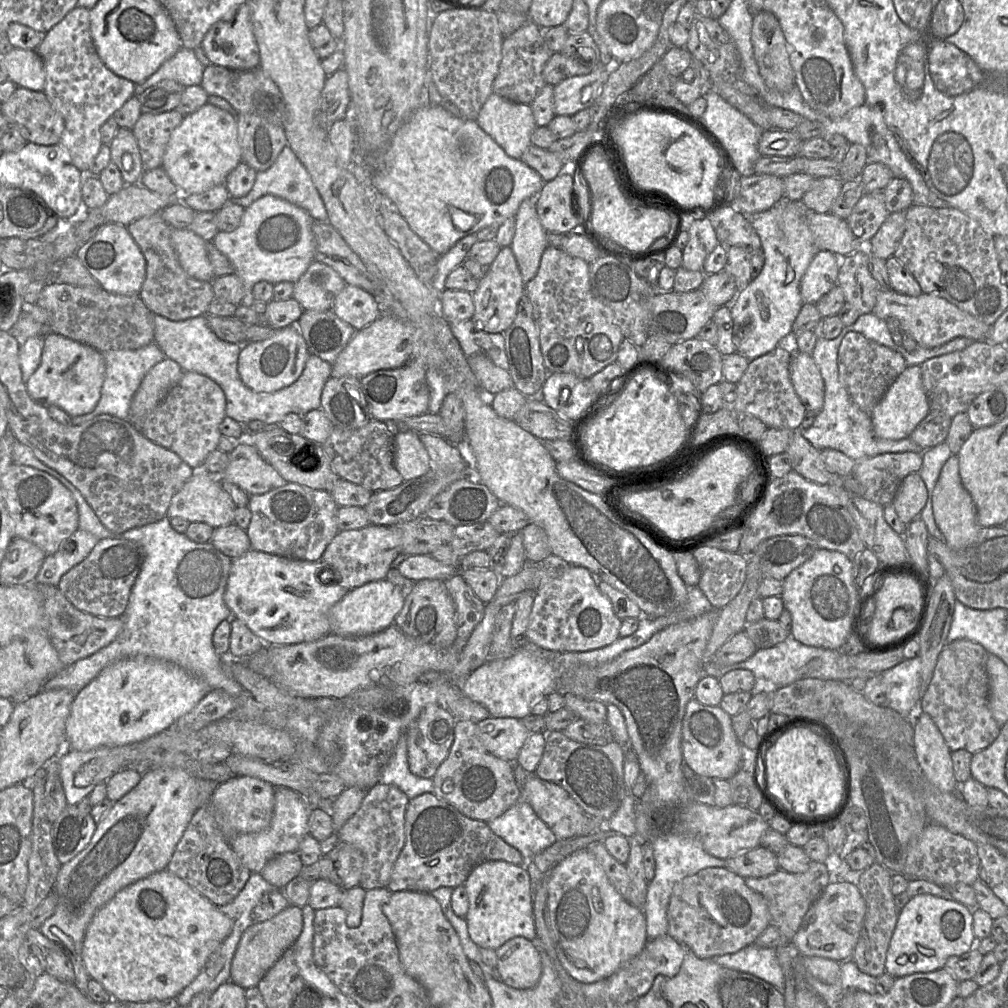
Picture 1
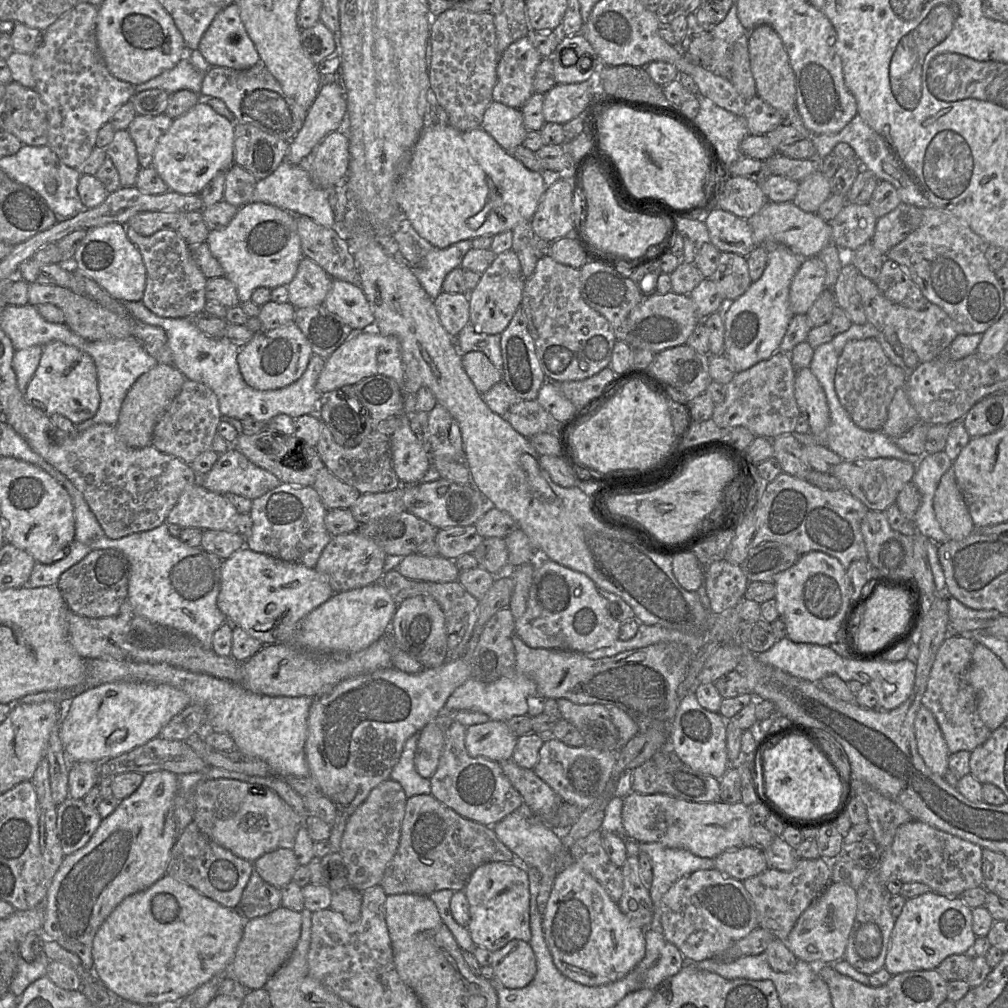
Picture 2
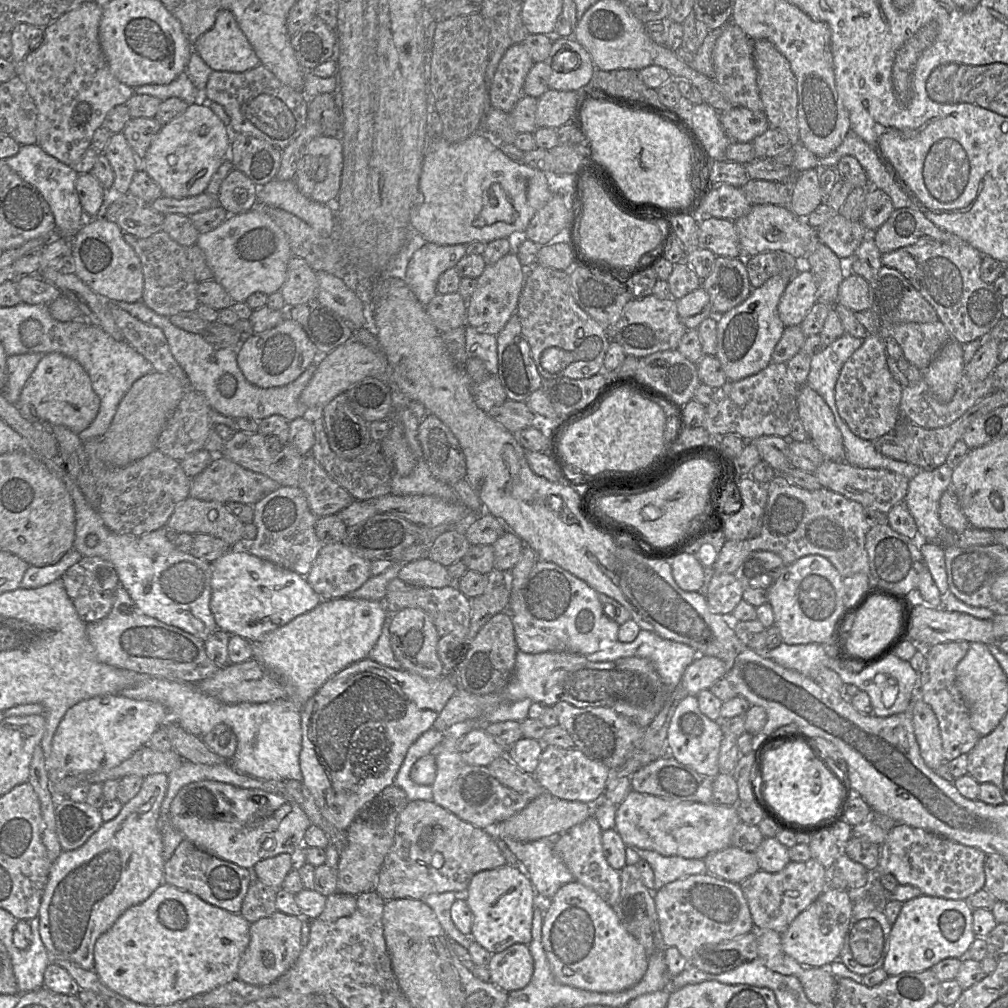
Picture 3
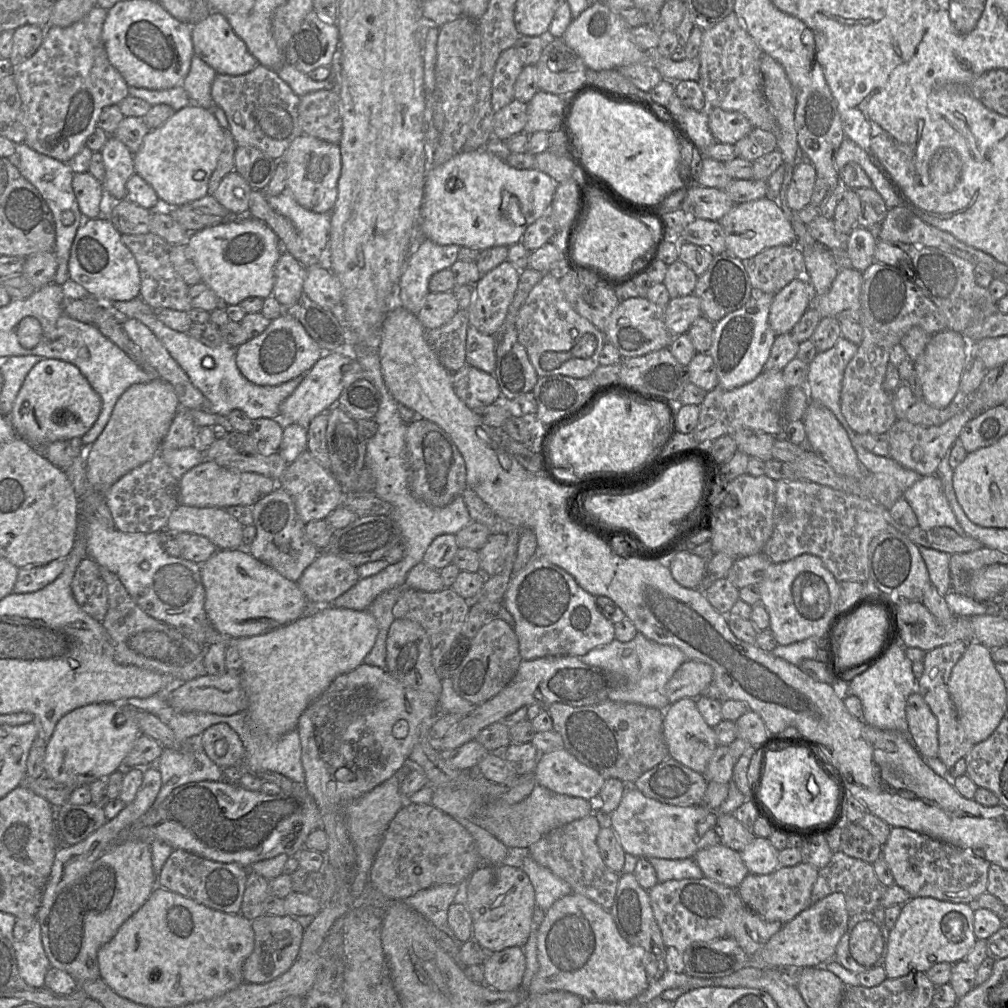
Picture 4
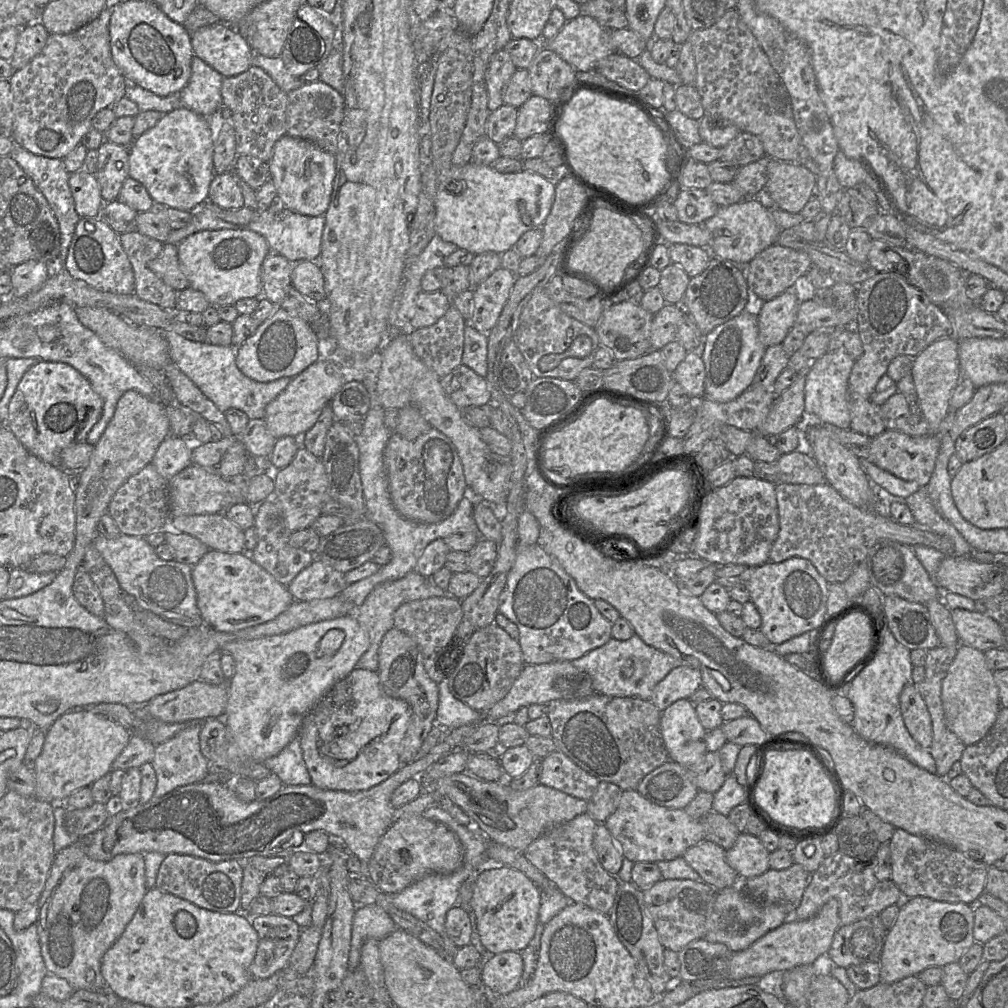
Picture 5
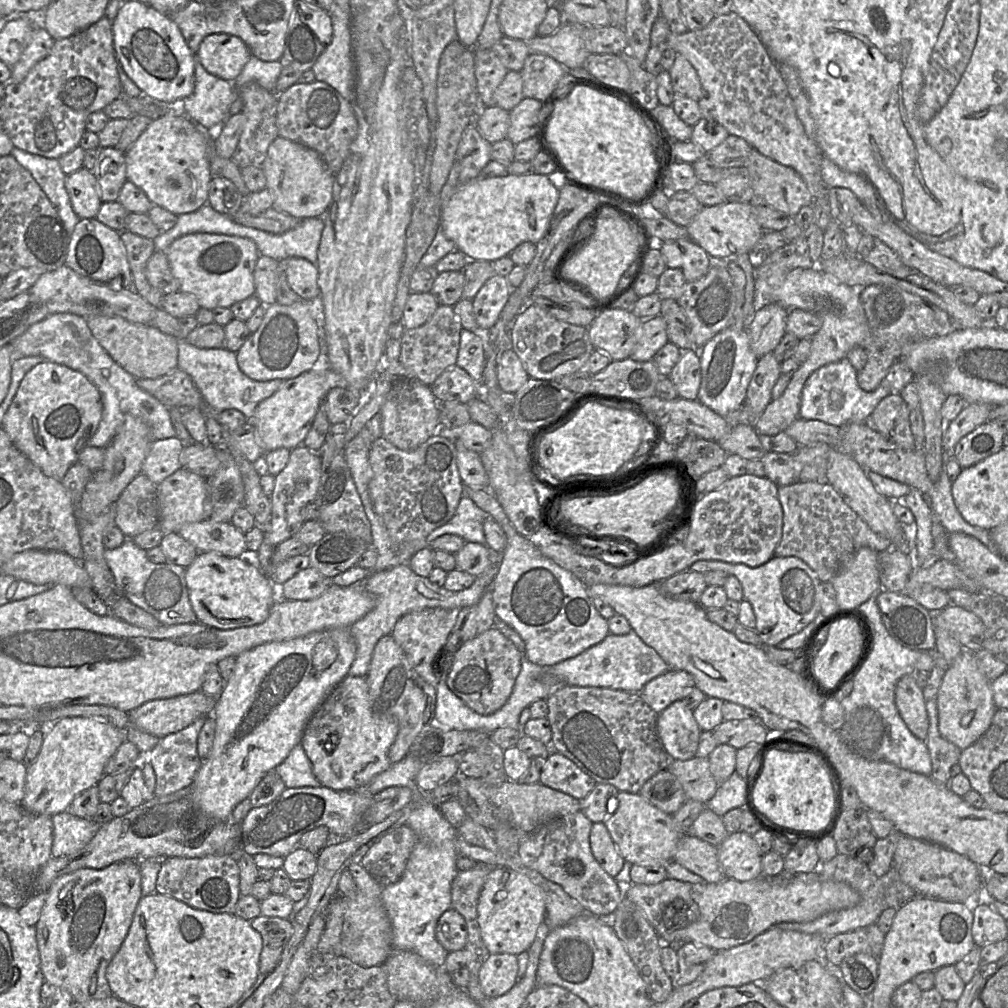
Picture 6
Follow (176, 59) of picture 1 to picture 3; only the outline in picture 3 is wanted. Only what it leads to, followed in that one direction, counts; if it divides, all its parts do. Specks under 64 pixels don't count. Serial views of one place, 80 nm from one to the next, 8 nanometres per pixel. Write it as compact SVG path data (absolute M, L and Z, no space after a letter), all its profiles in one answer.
M186 70L169 84L149 84L134 88L134 94L151 95L164 101L168 98L177 97L184 100L188 105L200 101L201 92L194 86Z

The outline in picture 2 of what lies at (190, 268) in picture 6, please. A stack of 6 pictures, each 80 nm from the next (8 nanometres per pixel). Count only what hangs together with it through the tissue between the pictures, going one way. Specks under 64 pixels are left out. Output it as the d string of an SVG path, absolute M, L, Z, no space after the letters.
M262 202L240 207L227 227L209 232L206 243L212 255L222 266L224 276L235 285L240 303L251 301L252 293L258 287L273 289L281 285L287 286L293 280L298 265L304 258L294 215Z

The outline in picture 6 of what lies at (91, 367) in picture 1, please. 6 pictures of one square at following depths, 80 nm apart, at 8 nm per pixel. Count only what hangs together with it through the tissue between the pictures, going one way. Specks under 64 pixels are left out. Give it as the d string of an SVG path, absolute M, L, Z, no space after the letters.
M42 361L22 378L1 426L13 444L46 476L61 481L67 470L77 461L80 451L89 444L102 417L102 410L101 394L84 374L63 364Z

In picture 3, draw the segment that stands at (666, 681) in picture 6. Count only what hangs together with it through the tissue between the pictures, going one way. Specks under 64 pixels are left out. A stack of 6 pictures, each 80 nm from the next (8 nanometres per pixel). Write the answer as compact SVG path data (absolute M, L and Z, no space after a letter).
M697 656L684 671L680 685L688 695L696 696L723 678L725 673L726 665L721 659L714 656Z

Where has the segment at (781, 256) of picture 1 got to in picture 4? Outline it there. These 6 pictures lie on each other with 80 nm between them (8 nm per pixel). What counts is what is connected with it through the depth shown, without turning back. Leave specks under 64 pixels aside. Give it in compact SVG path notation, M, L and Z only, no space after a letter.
M752 287L751 296L744 306L714 323L712 344L708 353L714 362L718 385L732 390L754 380L764 369L777 335L771 329L768 316L773 294Z

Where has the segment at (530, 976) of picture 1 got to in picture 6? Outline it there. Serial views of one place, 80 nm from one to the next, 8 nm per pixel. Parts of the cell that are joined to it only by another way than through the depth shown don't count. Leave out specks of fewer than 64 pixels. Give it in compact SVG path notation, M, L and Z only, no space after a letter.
M490 954L479 971L480 986L487 998L509 992L518 978L518 958L513 954Z

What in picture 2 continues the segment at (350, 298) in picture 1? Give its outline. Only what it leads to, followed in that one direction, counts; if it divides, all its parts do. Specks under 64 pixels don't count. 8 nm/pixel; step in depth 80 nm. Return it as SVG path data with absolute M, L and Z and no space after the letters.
M333 279L323 305L353 329L373 330L374 314L359 284Z

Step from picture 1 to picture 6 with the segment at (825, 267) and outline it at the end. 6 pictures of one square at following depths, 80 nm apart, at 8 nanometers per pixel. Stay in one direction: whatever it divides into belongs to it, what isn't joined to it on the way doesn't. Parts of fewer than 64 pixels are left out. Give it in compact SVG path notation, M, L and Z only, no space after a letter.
M775 303L768 304L755 312L746 333L750 349L758 359L772 353L786 334L788 314L787 309Z

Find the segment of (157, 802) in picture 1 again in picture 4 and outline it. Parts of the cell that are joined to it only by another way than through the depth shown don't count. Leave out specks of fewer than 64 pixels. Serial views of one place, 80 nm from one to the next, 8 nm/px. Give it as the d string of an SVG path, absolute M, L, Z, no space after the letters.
M144 767L143 781L133 802L126 804L115 818L106 822L82 842L71 846L62 845L57 849L36 919L40 924L41 940L50 966L67 972L78 984L100 978L98 950L116 935L123 923L145 904L158 886L158 877L152 865L151 843L120 842L118 837L122 830L151 808L161 786L161 773L157 767Z

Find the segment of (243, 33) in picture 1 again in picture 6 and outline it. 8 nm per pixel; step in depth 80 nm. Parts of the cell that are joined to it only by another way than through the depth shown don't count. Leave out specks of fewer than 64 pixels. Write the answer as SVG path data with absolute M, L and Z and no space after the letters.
M227 33L206 36L196 52L196 59L209 73L229 82L236 79L251 56L242 39Z

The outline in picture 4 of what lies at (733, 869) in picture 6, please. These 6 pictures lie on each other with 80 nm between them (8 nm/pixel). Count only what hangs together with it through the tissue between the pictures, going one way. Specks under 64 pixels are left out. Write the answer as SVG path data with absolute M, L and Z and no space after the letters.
M755 837L741 852L750 874L769 874L779 867L779 851L768 838Z

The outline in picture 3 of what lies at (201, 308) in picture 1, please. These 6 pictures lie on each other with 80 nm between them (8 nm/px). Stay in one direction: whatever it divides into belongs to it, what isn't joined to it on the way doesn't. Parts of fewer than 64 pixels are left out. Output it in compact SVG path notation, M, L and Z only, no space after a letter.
M164 231L148 238L138 238L124 233L124 240L134 249L141 261L144 276L141 301L157 314L167 317L179 312L195 312L200 305L197 298L199 282L188 260L186 247L178 244Z

